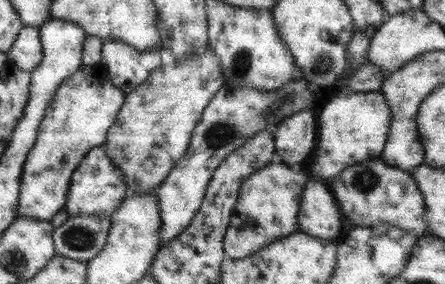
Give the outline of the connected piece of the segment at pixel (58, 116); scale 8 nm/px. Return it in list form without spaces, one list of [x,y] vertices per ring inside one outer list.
[[[81,65],[77,72],[65,78],[57,88],[52,102],[45,110],[37,138],[33,148],[29,151],[23,165],[18,196],[18,214],[21,217],[38,218],[42,221],[50,220],[64,208],[70,178],[79,163],[93,147],[101,147],[105,142],[106,134],[111,125],[117,120],[121,105],[125,102],[124,92],[115,86],[100,67]]]

